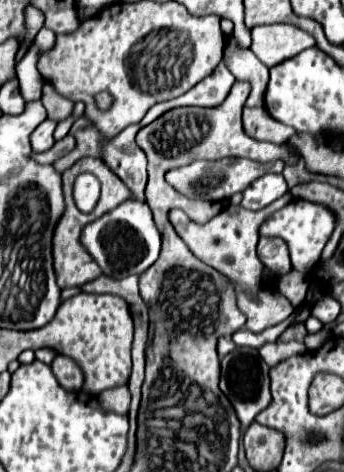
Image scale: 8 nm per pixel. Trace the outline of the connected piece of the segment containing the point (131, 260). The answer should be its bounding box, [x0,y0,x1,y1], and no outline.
[81,198,161,278]

